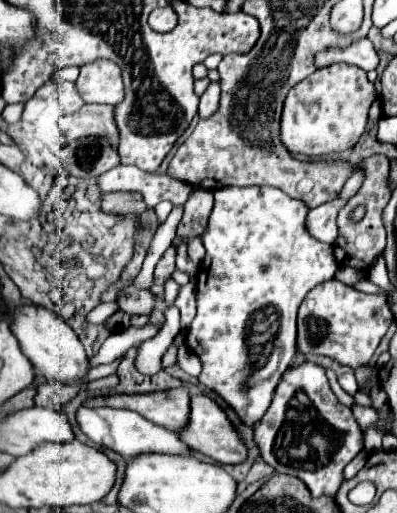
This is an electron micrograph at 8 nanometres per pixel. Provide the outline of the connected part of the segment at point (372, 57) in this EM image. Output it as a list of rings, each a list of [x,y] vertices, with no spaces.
[[[363,38],[361,42],[355,42],[349,48],[327,50],[327,52],[321,52],[321,54],[315,56],[317,68],[329,66],[329,64],[335,64],[335,62],[347,62],[347,64],[355,64],[355,66],[363,68],[365,72],[375,70],[379,66],[379,60],[381,58],[379,58],[377,50],[373,48],[373,44],[367,38]]]

